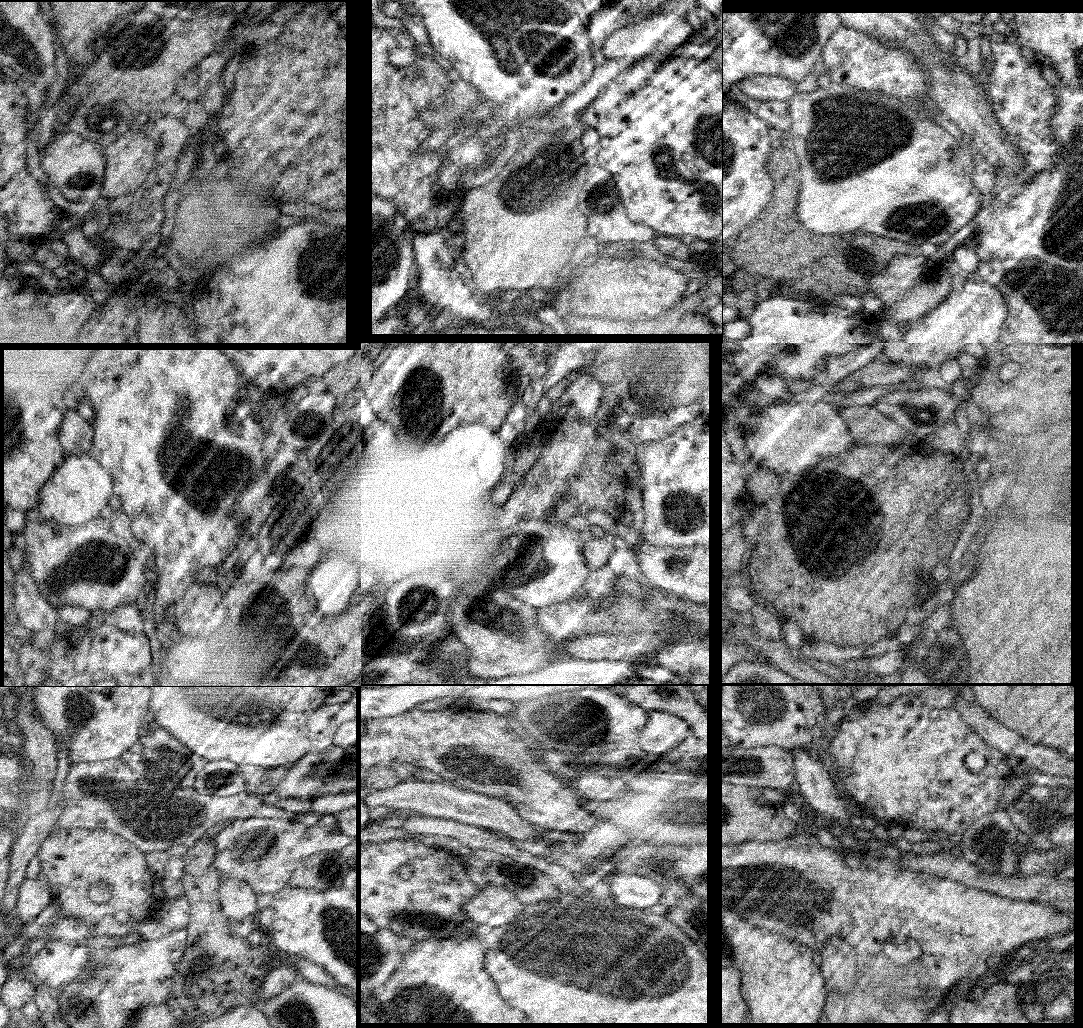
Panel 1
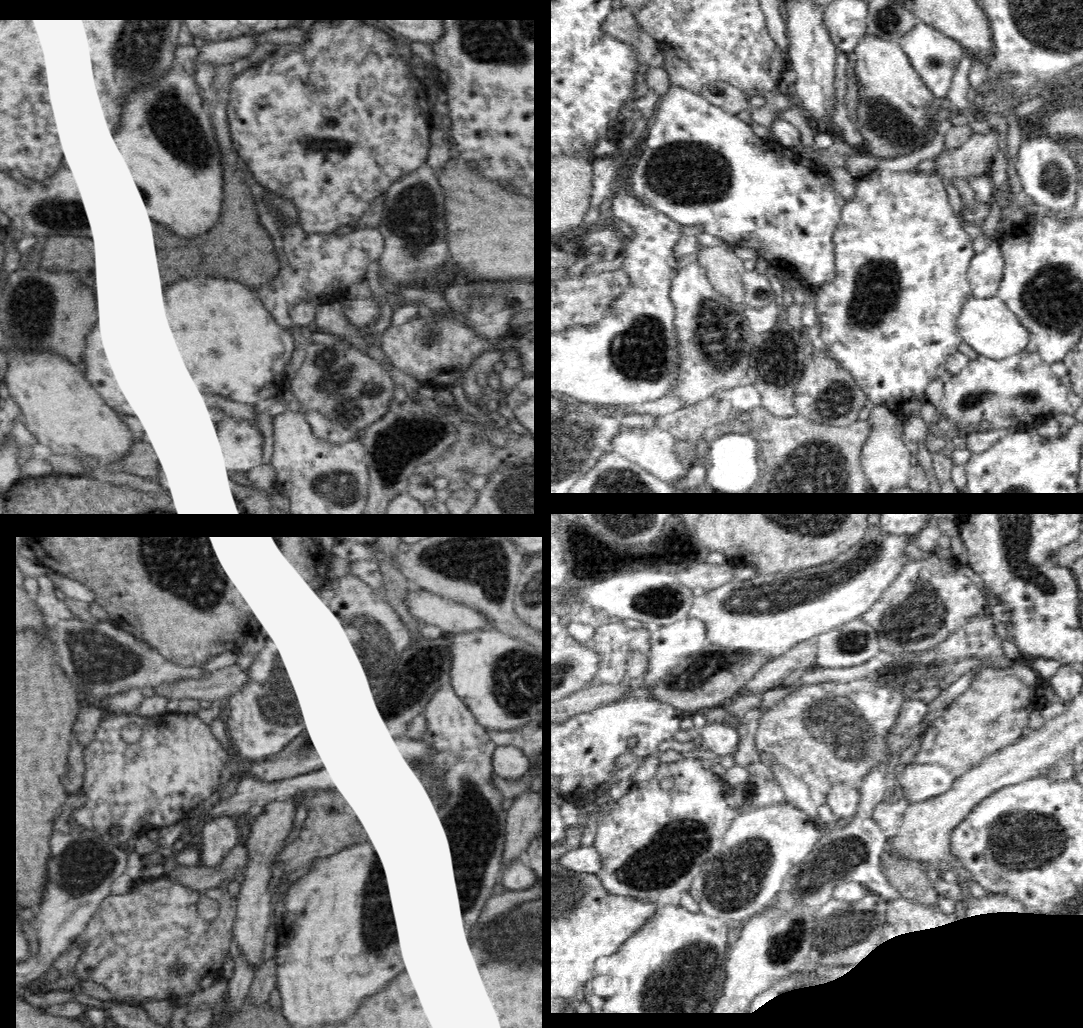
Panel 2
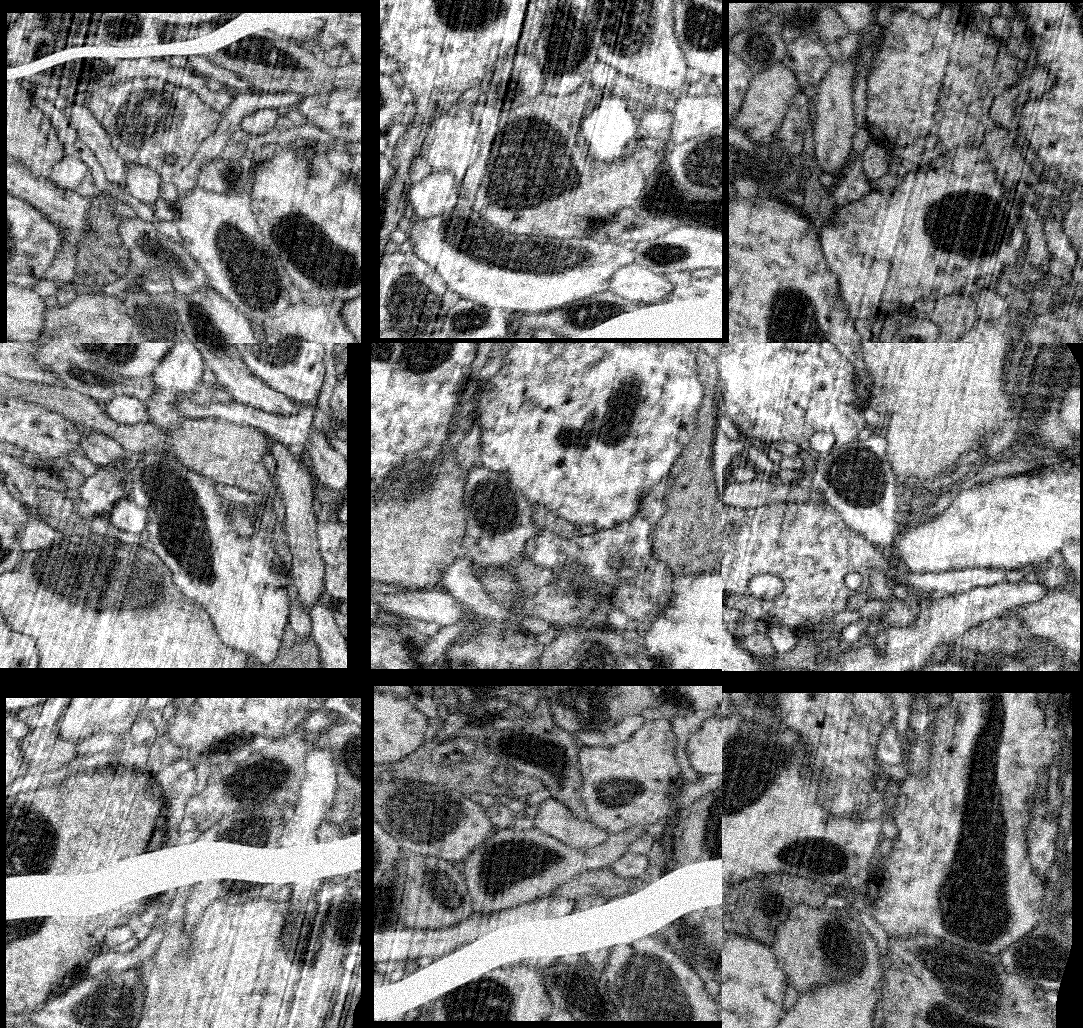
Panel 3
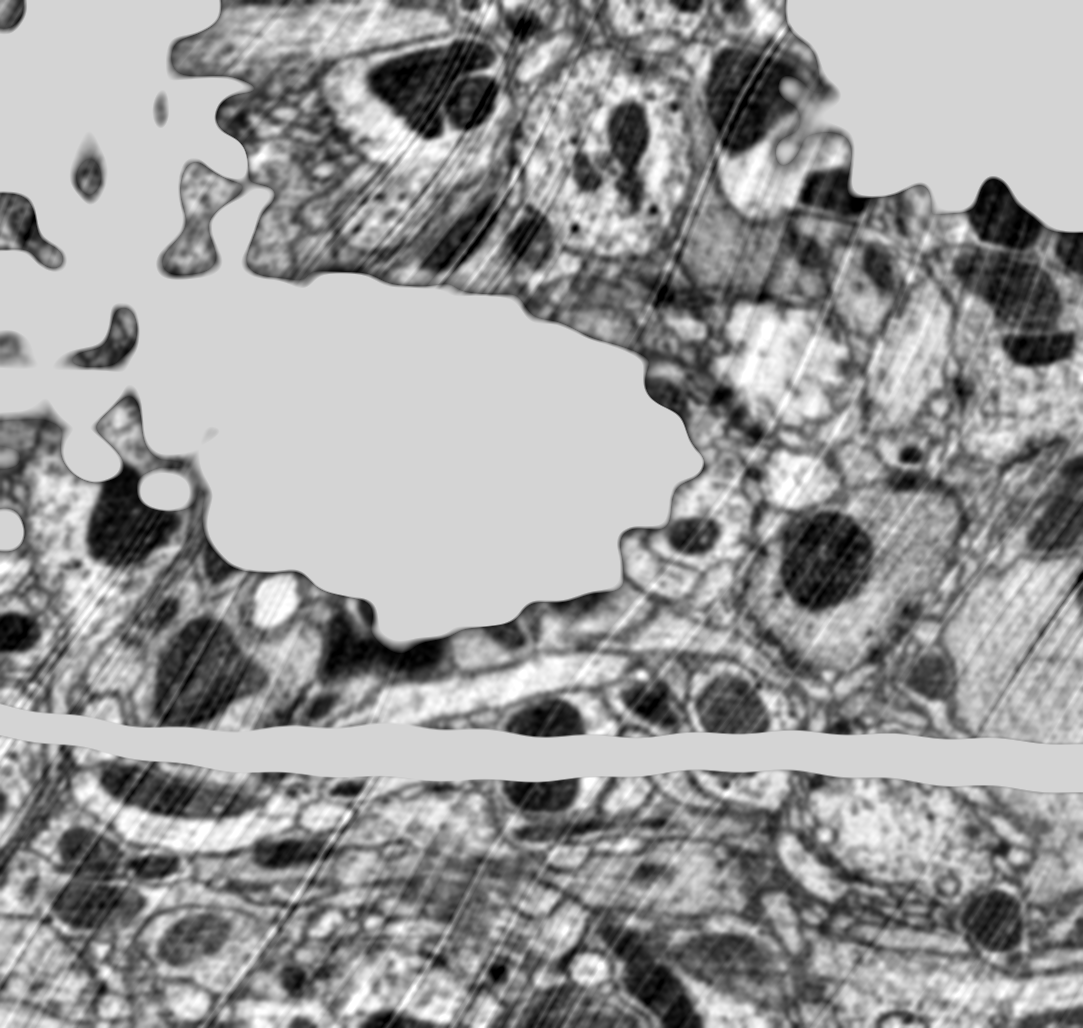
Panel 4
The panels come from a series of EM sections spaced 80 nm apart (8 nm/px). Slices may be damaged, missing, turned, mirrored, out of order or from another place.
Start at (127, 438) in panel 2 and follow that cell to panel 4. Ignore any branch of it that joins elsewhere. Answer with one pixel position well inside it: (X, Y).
(906, 366)

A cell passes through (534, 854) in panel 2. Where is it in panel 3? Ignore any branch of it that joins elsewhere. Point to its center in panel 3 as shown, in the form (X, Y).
(97, 494)

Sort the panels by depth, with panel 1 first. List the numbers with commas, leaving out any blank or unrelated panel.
1, 4, 3, 2

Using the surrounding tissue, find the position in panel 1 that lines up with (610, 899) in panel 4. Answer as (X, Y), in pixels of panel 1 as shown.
(652, 831)

